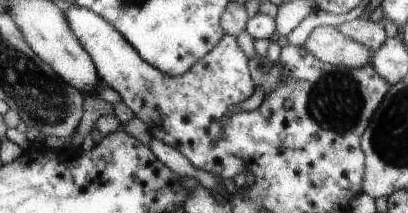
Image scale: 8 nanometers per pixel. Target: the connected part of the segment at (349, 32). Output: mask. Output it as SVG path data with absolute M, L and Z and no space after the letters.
M357 17L351 22L346 22L338 29L344 36L363 44L373 54L377 48L381 48L386 37L385 28L382 23L374 23L370 20L365 20L363 17Z

